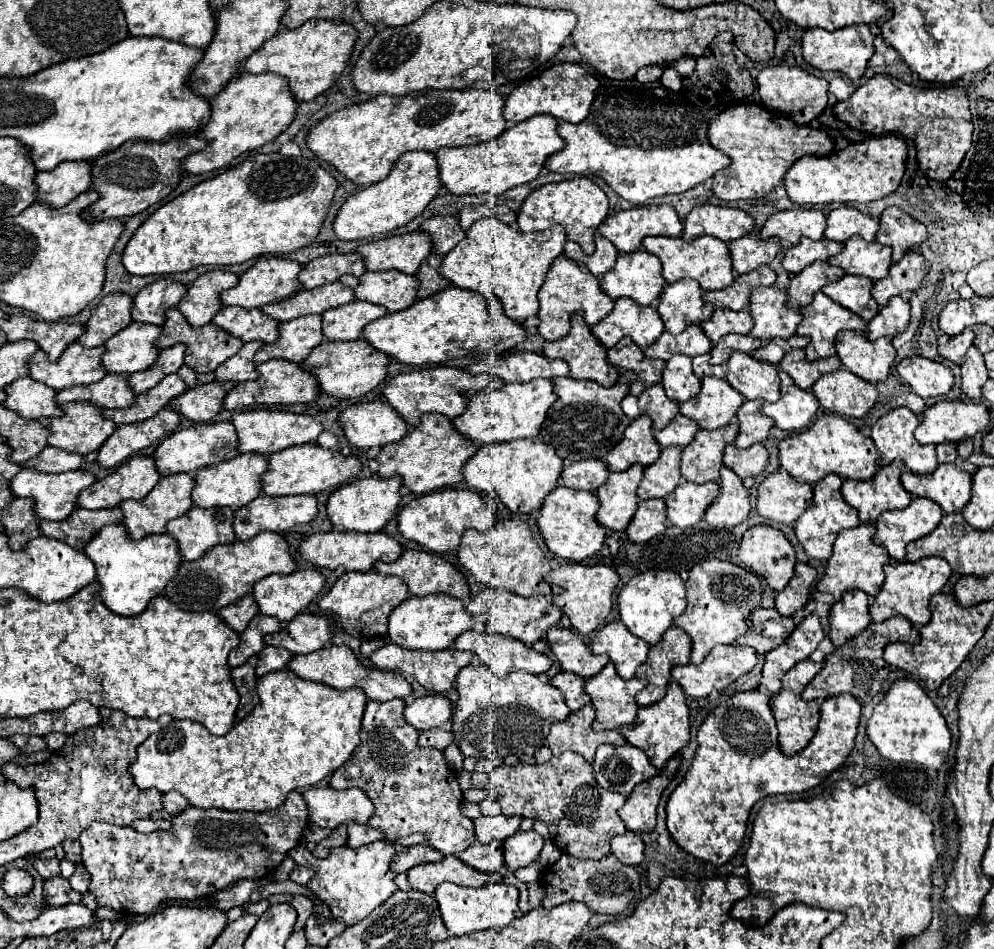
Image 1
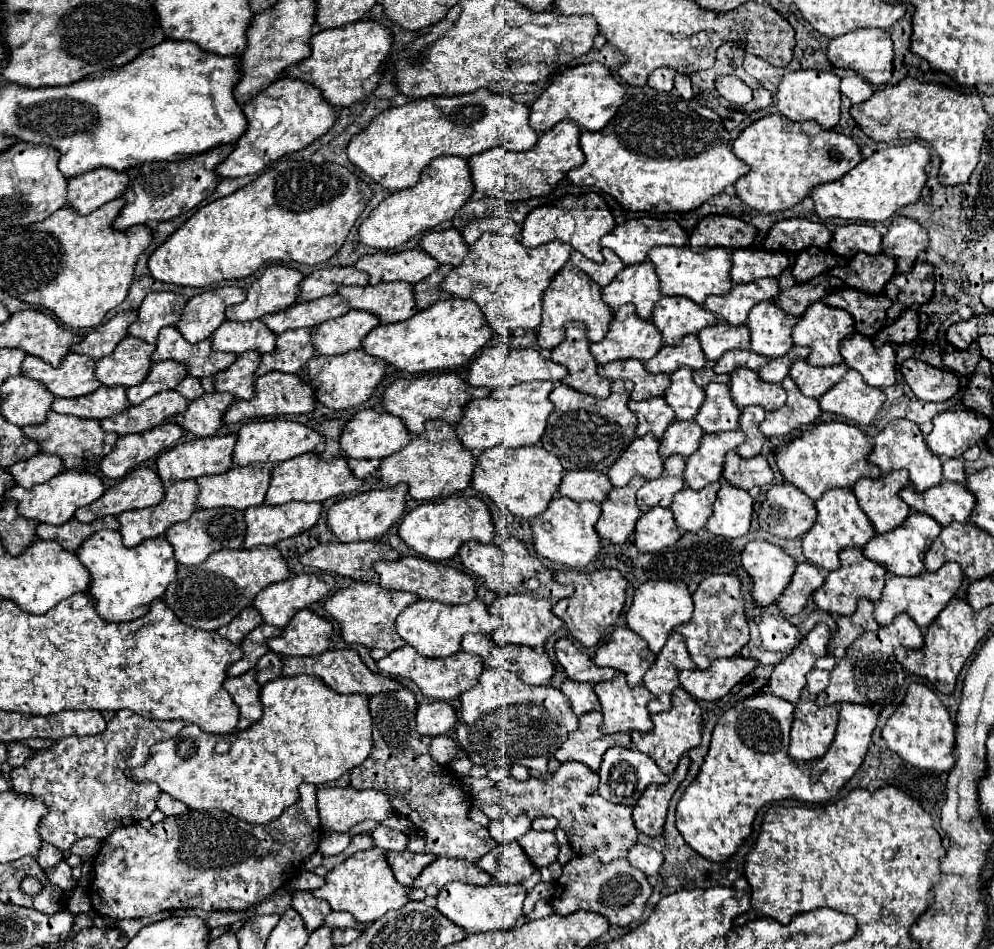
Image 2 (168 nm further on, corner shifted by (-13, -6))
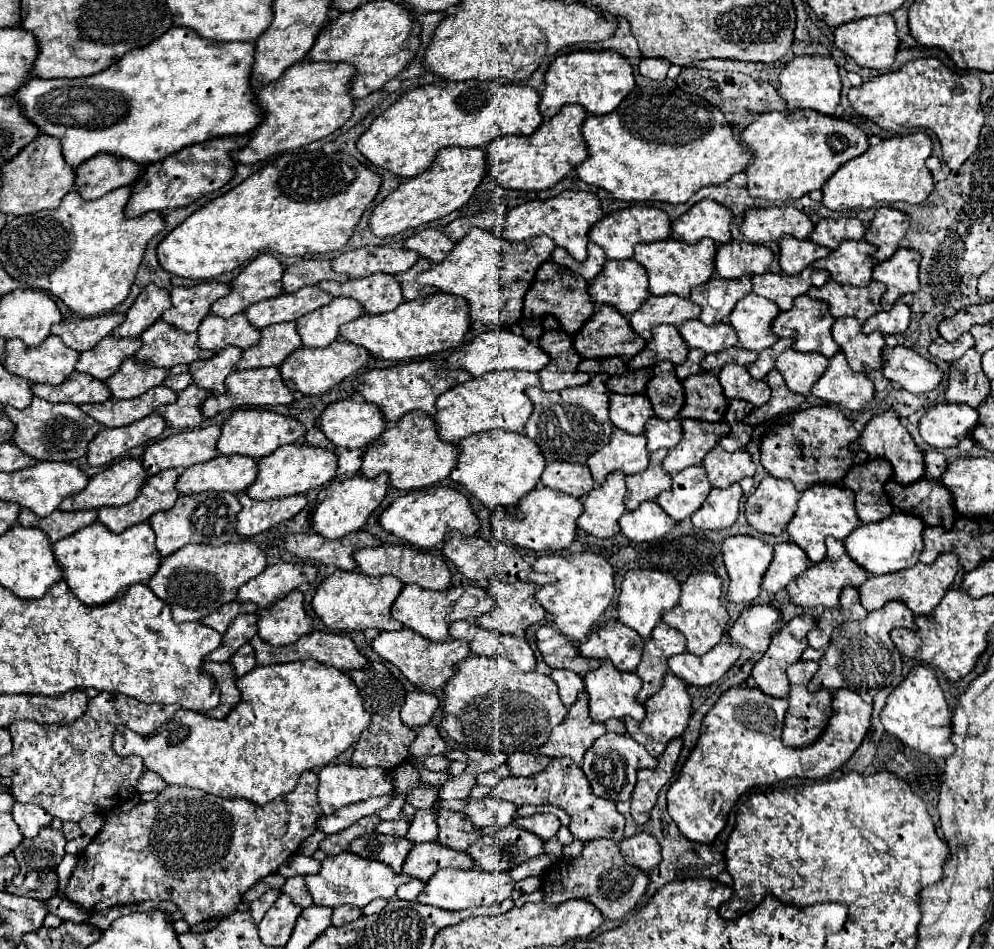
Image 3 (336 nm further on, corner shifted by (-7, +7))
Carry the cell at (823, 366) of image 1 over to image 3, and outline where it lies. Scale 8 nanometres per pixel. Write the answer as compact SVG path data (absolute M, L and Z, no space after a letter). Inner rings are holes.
M787 349L777 357L777 369L781 371L787 387L793 393L807 395L815 381L829 367L829 359L817 353L797 353L795 349Z

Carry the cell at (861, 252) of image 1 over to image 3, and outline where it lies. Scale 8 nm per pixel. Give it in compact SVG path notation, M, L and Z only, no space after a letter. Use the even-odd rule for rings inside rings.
M859 239L859 241L843 241L835 251L831 251L827 257L823 257L821 261L815 261L813 267L815 269L825 269L831 273L831 279L835 279L837 283L847 283L847 285L869 285L871 283L871 273L873 273L873 245L869 245L867 241Z

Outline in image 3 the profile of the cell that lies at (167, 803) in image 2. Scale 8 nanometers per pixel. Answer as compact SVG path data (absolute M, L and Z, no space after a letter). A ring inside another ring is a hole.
M145 771L141 781L137 783L137 791L141 791L141 793L145 793L145 791L161 793L165 787L167 787L167 783L157 773L153 773L153 771Z

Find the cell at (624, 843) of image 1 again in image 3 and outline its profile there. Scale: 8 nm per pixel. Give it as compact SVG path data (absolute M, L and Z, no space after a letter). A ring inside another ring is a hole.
M637 833L633 837L627 837L619 843L623 857L643 869L645 873L651 871L661 861L661 845L657 845L657 839L649 833Z

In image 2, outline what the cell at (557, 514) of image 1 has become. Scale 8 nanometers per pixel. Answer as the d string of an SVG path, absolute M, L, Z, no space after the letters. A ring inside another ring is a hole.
M557 496L547 506L547 510L531 518L533 548L541 558L563 564L567 568L583 570L599 552L599 534L595 534L595 522L599 520L601 506L595 502L573 502L569 498Z

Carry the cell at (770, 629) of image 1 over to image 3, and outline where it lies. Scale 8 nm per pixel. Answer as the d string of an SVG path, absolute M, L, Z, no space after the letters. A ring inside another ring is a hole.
M747 605L729 629L729 637L739 647L765 653L773 633L783 627L781 611L771 605Z

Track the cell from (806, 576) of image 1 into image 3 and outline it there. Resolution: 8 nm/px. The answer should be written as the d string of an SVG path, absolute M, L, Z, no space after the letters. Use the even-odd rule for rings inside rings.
M779 543L775 545L775 557L765 571L763 577L763 589L771 593L783 591L793 577L801 575L809 567L809 559L805 557L805 551L795 543Z

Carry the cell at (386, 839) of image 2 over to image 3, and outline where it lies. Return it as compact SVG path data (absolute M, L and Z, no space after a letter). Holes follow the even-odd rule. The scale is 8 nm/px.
M381 821L375 831L377 833L383 833L383 835L405 837L407 835L407 829L409 829L409 823L407 821Z

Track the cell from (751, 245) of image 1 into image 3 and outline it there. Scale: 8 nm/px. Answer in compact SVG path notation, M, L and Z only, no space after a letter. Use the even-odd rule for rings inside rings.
M729 241L721 243L717 247L715 257L715 271L719 277L725 279L739 279L745 273L765 273L769 271L769 265L773 263L775 255L769 247L757 245L757 243L739 243Z

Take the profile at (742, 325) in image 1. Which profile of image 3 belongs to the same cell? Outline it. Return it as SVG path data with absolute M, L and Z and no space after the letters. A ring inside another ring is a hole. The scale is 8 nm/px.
M699 319L687 321L679 327L681 337L691 349L703 349L705 353L719 353L723 349L737 345L737 335L729 323L705 325Z

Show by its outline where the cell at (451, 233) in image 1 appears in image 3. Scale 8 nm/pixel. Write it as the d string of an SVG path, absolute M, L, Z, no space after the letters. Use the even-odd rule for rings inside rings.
M427 227L427 229L421 229L419 233L407 237L403 247L419 251L421 257L427 257L433 263L439 263L447 257L447 253L455 247L455 243L443 231Z

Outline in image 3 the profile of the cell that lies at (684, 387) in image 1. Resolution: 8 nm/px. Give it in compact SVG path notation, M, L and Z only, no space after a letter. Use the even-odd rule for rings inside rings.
M659 361L653 367L653 375L647 383L647 395L657 417L673 419L679 415L685 401L685 389L677 379L675 365L671 361Z

